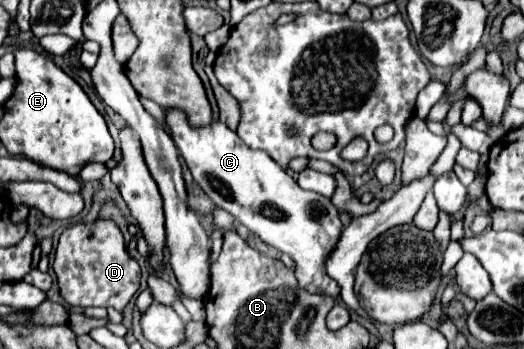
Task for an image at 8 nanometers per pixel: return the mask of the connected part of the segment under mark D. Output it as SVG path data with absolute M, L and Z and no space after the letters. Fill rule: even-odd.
M96 220L94 224L76 223L60 236L52 264L62 298L74 308L114 306L122 312L140 290L140 266L128 254L122 232L112 220Z

